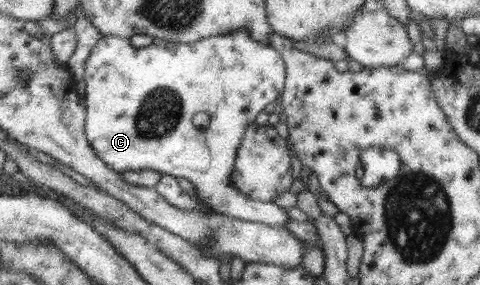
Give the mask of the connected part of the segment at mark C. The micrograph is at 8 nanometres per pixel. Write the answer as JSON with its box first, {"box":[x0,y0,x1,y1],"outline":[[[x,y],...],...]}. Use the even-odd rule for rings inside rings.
{"box":[83,30,288,227],"outline":[[[243,30],[235,31],[231,34],[216,35],[206,39],[198,40],[196,43],[158,43],[154,42],[148,47],[137,48],[127,38],[121,38],[118,36],[102,36],[99,42],[92,47],[90,55],[85,63],[85,72],[83,75],[85,93],[85,133],[88,139],[88,144],[93,146],[96,155],[112,170],[118,173],[126,173],[126,171],[135,170],[155,170],[164,176],[171,176],[176,179],[183,178],[190,181],[194,186],[197,196],[206,204],[218,213],[232,216],[236,219],[243,219],[244,221],[265,223],[272,227],[285,227],[288,221],[288,214],[286,209],[278,206],[272,202],[265,202],[255,199],[250,199],[247,195],[240,193],[236,188],[232,187],[230,183],[230,177],[232,176],[232,170],[234,170],[234,164],[236,161],[236,152],[240,148],[242,138],[246,133],[246,129],[255,124],[258,113],[264,111],[268,103],[272,103],[278,99],[285,86],[285,63],[282,56],[276,51],[270,44],[260,43],[253,40],[249,33]],[[197,113],[206,113],[210,117],[210,123],[206,129],[198,129],[194,127],[192,118]]]}

